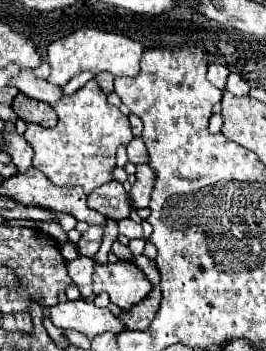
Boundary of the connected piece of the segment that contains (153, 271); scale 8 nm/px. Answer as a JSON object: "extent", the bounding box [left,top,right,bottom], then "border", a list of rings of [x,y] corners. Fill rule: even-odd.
{"extent":[134,255,160,287],"border":[[[138,255],[138,257],[134,257],[134,265],[140,265],[140,269],[144,271],[144,275],[150,279],[150,283],[154,287],[160,283],[160,271],[152,259],[148,259],[146,255]]]}

